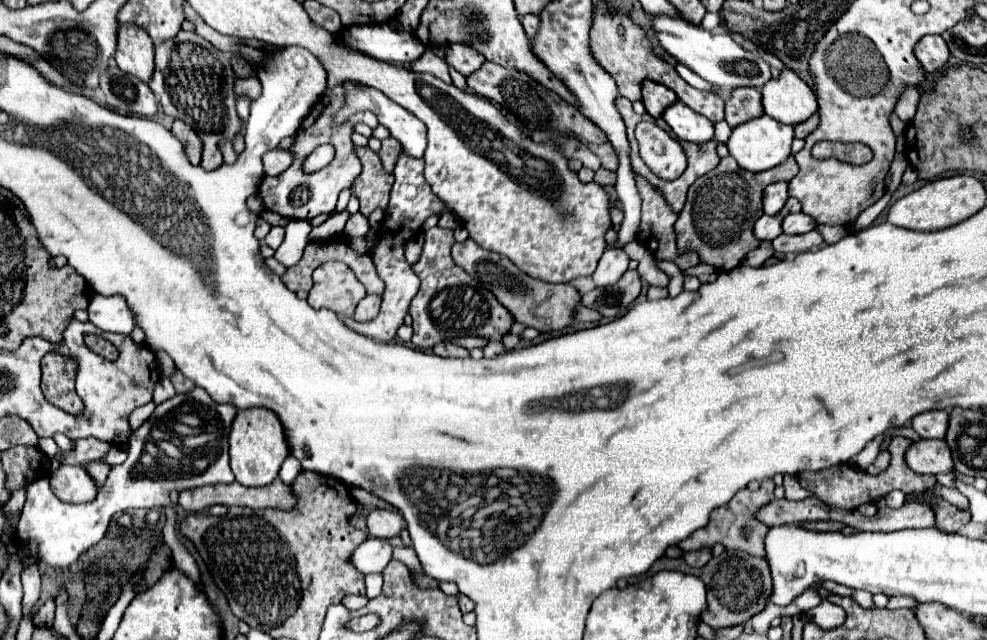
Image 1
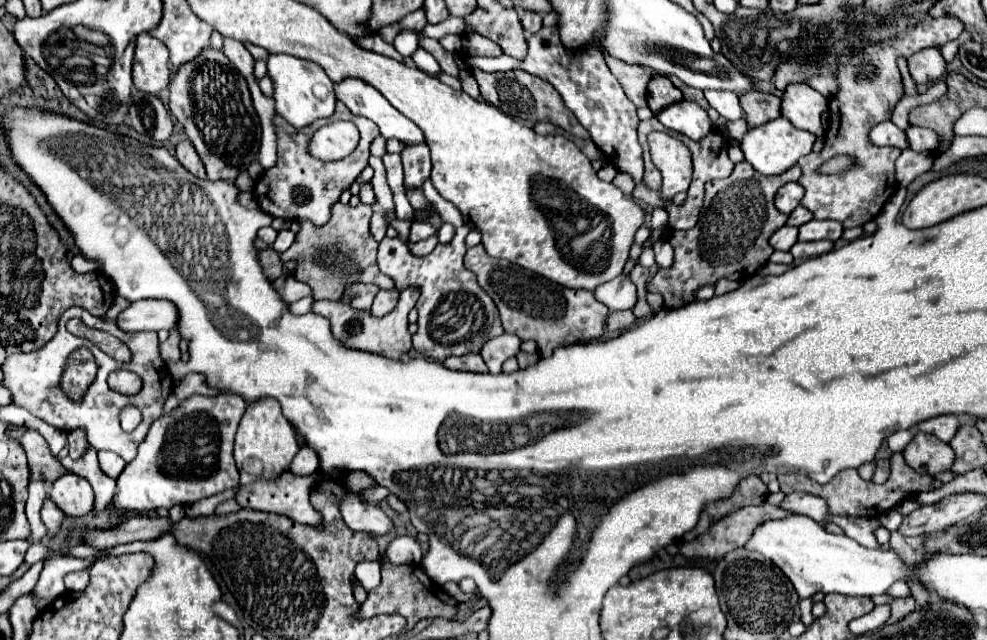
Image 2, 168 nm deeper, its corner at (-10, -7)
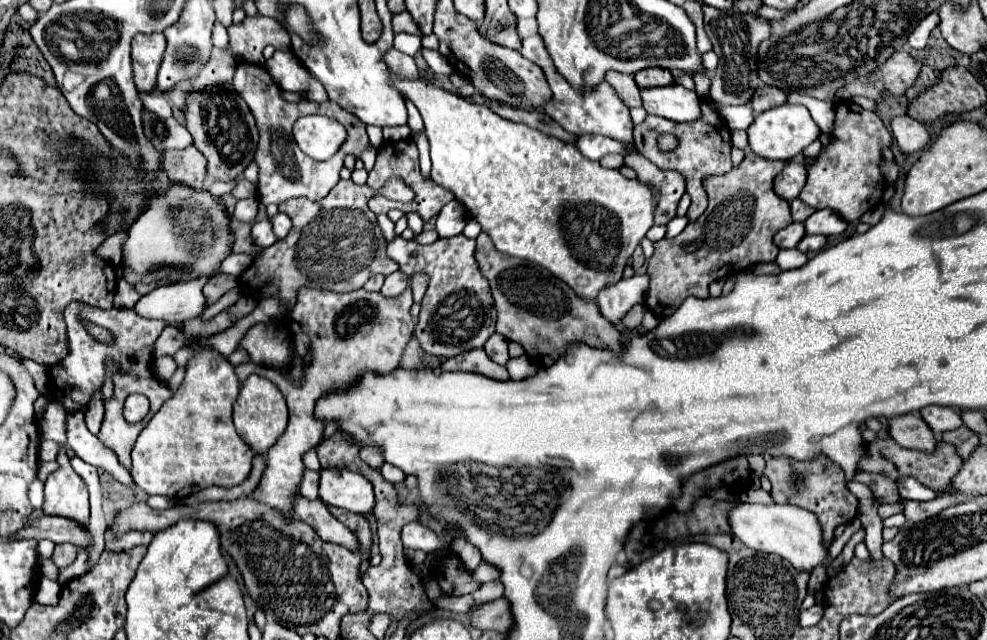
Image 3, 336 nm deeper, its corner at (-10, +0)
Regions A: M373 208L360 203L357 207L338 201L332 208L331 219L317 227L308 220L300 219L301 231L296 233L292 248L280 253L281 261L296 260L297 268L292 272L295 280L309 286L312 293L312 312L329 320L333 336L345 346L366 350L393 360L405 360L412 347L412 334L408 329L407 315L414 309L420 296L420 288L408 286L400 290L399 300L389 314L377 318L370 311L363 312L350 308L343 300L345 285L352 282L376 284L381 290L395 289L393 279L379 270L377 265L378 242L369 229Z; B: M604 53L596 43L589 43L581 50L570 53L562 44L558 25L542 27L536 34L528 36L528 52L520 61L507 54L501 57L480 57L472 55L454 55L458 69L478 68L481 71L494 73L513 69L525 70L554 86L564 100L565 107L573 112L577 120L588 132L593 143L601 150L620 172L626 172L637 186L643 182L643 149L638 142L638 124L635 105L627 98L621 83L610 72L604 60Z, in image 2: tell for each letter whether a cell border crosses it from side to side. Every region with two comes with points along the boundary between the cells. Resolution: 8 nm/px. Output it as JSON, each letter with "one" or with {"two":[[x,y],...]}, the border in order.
{"A":{"two":[[313,300],[328,299],[342,300]]},"B":"one"}

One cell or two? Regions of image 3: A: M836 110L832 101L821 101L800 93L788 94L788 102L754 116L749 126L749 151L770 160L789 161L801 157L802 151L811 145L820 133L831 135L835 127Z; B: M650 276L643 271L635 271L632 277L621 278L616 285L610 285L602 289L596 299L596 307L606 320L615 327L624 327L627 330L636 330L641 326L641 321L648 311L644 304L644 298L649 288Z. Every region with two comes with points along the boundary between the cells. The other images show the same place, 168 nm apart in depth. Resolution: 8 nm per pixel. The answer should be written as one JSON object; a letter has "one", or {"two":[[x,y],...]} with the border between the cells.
{"A":{"two":[[788,102],[802,104],[808,110],[810,117],[821,132]]},"B":{"two":[[643,302],[637,302],[626,313],[621,322],[622,326]]}}

